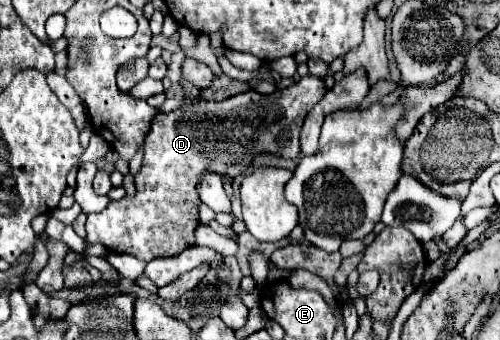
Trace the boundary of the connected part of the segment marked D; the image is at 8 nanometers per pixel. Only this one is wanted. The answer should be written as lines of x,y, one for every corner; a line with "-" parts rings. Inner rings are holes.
307,75
291,87
277,89
273,95
261,95
253,89
233,95
225,101
197,101
193,105
181,105
175,111
159,113
151,119
149,133
145,135
145,157
139,173
135,175
137,193
119,201
109,201
101,213
87,215
87,237
91,243
101,243
113,253
127,253
145,263
159,257
175,257
187,247
195,245
195,229
199,225
199,183
203,173
225,175
231,181
251,169
253,159
261,153
269,153
281,159
295,159
299,155
299,133
307,113
325,95
325,85
319,77

